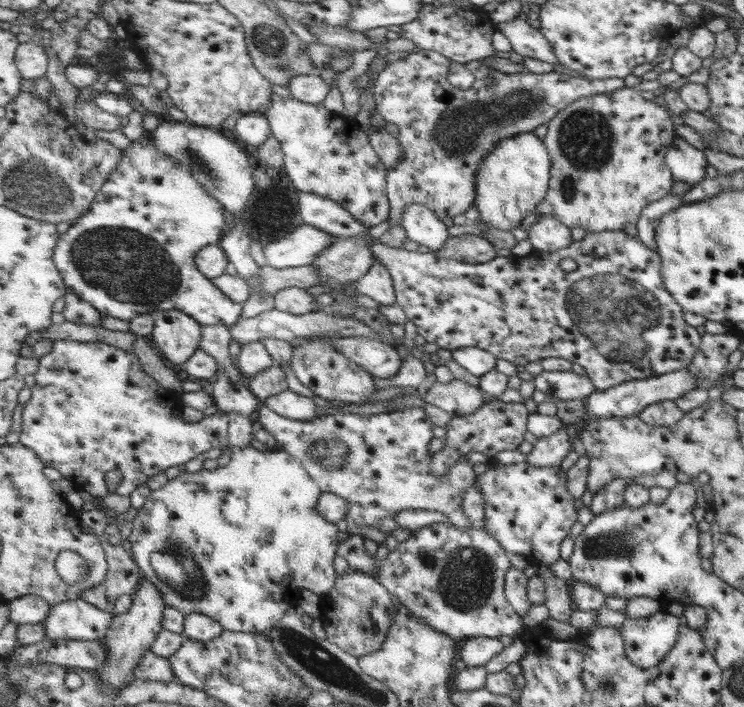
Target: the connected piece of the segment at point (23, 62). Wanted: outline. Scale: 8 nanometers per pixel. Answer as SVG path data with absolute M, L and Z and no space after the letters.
M33 41L21 44L16 60L25 79L36 80L46 77L51 66L49 50Z

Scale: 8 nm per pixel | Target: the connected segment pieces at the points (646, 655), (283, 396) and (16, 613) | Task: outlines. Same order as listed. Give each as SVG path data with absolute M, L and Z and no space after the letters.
M664 609L646 618L628 618L620 628L625 655L632 664L649 670L672 650L681 628L679 618Z
M290 389L263 400L263 404L266 404L270 408L273 408L276 412L278 412L278 414L294 420L309 421L314 420L318 416L323 416L318 415L320 414L320 411L318 411L318 404L314 402L312 397L309 398L308 396L302 396L302 394L298 394L298 392L293 392Z
M26 595L10 602L12 622L17 626L36 625L50 619L53 606L41 596Z

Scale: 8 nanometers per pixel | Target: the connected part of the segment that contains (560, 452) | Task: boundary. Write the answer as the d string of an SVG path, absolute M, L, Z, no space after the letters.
M563 424L554 434L539 438L533 444L532 452L527 455L527 461L539 467L560 467L561 461L572 448L570 441L568 441L566 424Z

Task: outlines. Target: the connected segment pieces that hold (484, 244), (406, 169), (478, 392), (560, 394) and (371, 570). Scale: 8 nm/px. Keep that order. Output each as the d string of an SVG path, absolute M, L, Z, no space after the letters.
M462 234L451 237L442 250L434 253L439 257L454 257L466 263L486 263L498 257L498 247L488 237Z
M419 50L397 60L386 68L377 80L373 91L377 98L378 108L387 121L399 127L399 140L404 151L403 161L393 169L389 169L389 199L391 200L390 226L403 224L407 208L411 204L425 204L442 220L468 212L477 202L477 178L480 169L488 157L502 140L533 132L540 124L548 124L558 112L564 110L574 101L582 97L612 92L625 87L625 80L620 78L606 80L588 80L576 78L568 74L550 72L548 74L532 74L530 72L506 74L502 70L494 70L486 62L475 62L471 67L477 82L470 89L456 88L450 80L454 61L449 56L434 50Z
M455 379L452 382L442 382L424 396L430 404L443 408L450 416L468 416L481 410L485 406L486 392L479 386Z
M543 370L532 380L535 389L553 395L555 400L574 400L586 398L596 388L587 375L578 375L572 370L547 371Z
M448 523L426 526L412 532L410 537L400 543L382 562L376 556L368 554L367 548L362 546L362 535L351 535L348 540L342 542L338 556L346 559L352 569L374 577L379 574L381 583L386 585L393 596L398 597L400 602L410 608L424 624L446 633L454 640L458 640L461 645L478 636L516 638L525 628L523 617L514 605L510 604L506 592L507 576L513 567L510 554L493 533L482 526L472 530L460 530Z

